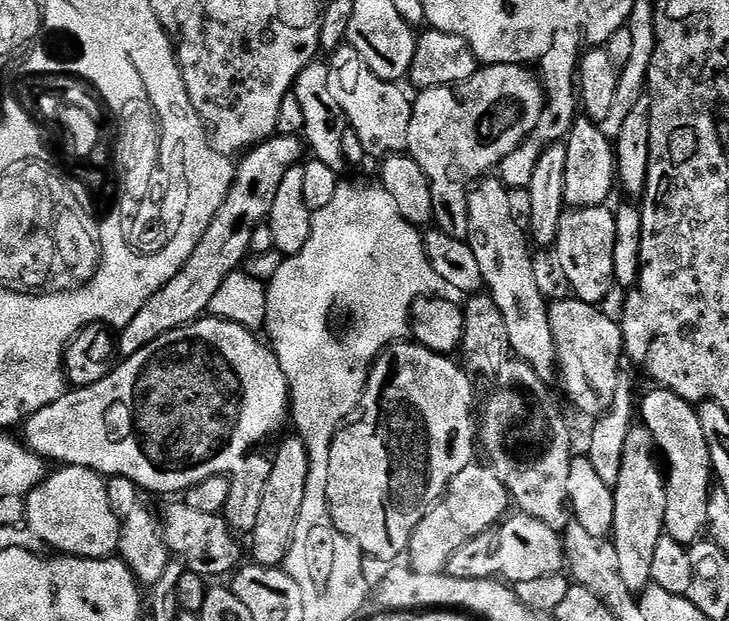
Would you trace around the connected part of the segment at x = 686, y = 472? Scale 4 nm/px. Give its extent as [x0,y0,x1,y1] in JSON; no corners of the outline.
[642,386,713,546]

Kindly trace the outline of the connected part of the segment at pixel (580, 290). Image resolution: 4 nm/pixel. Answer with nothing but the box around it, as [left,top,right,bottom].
[554,206,615,306]

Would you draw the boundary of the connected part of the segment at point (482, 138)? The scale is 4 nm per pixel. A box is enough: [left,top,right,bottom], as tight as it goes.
[407,67,546,182]

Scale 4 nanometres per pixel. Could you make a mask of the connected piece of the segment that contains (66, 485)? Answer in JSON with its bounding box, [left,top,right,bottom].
[26,466,122,560]

